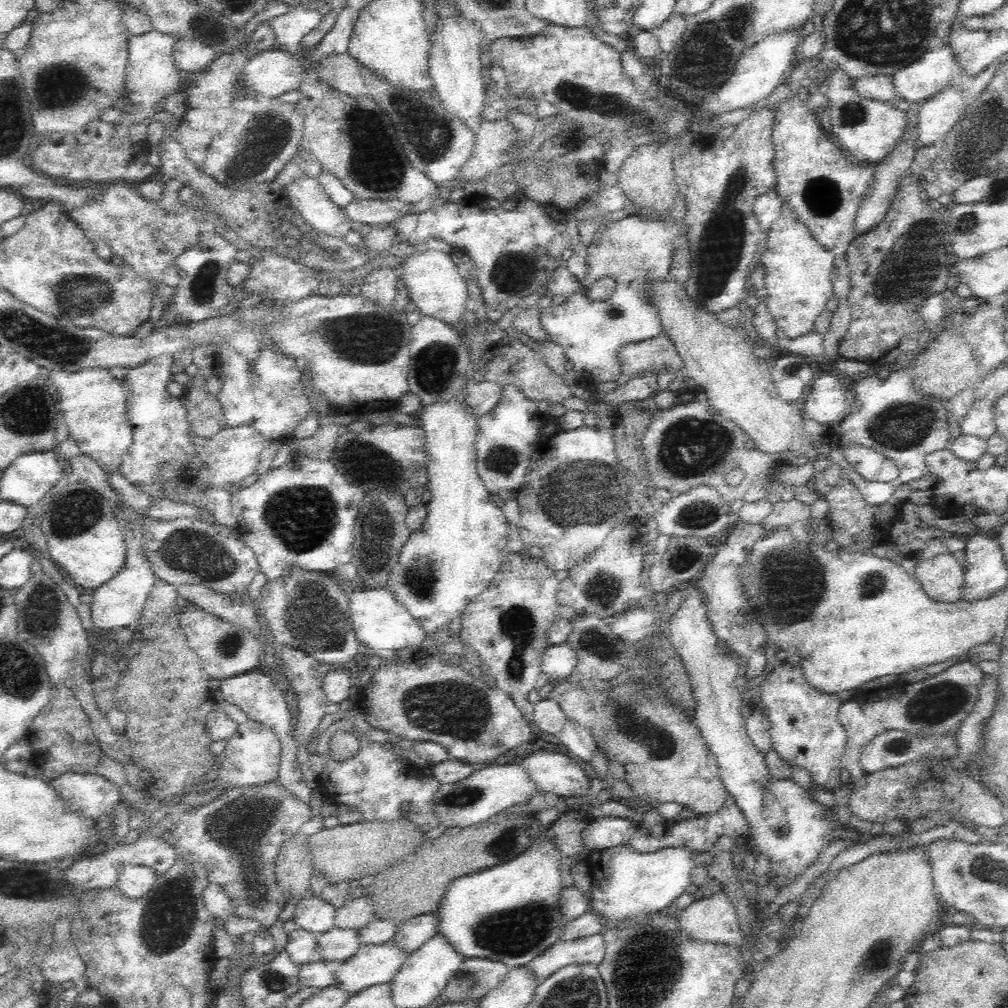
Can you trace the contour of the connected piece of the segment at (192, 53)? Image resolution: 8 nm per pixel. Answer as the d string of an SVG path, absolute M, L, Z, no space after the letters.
M197 37L175 38L172 57L182 73L191 75L206 70L217 55L211 45L200 42Z

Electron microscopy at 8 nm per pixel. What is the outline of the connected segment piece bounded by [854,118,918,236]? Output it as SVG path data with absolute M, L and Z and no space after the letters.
M907 118L904 132L899 140L895 142L894 148L890 151L890 154L887 154L874 166L875 177L870 189L870 194L868 194L867 199L864 199L864 202L860 205L855 218L855 236L860 236L860 234L868 232L886 216L888 208L890 204L892 204L894 194L896 194L900 177L905 171L910 169L910 164L912 164L914 160L914 152L917 150L917 144L917 125Z

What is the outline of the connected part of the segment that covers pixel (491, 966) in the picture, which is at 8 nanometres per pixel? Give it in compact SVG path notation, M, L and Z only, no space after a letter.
M464 957L440 997L448 1003L467 999L480 1000L504 982L509 970L500 961Z

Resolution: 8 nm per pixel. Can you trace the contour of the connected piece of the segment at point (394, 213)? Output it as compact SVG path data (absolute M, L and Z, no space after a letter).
M354 198L349 205L345 206L345 211L354 222L372 226L386 225L405 214L410 214L410 205L414 204L400 200Z

